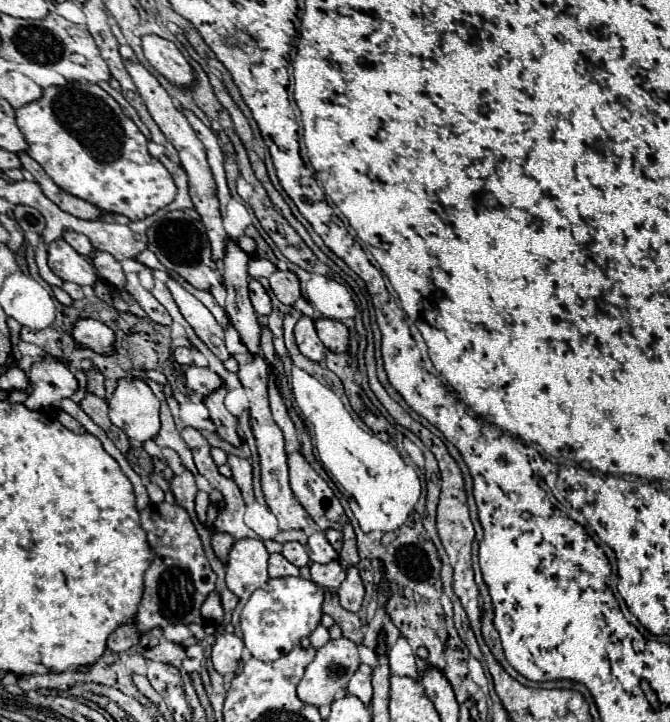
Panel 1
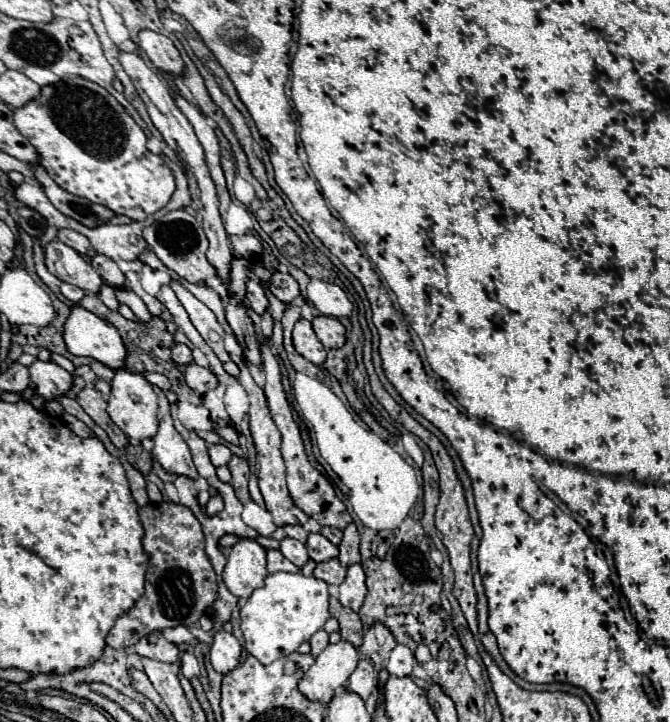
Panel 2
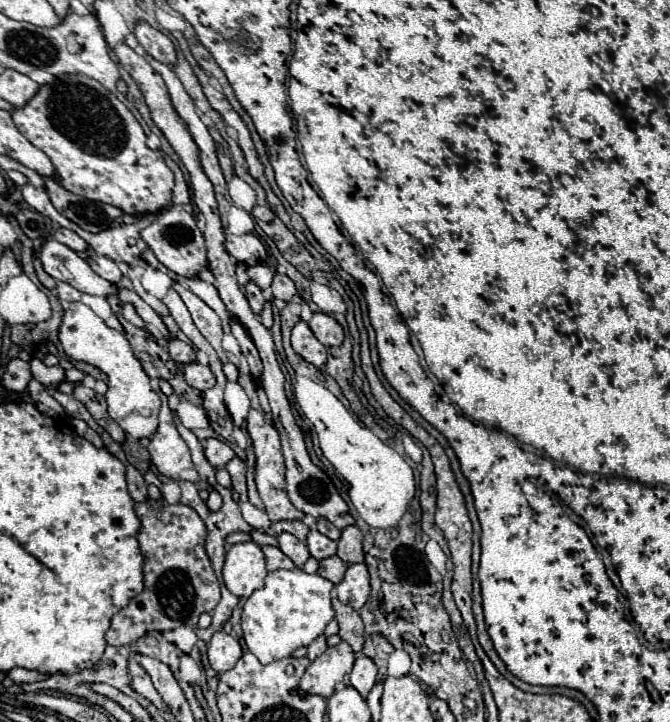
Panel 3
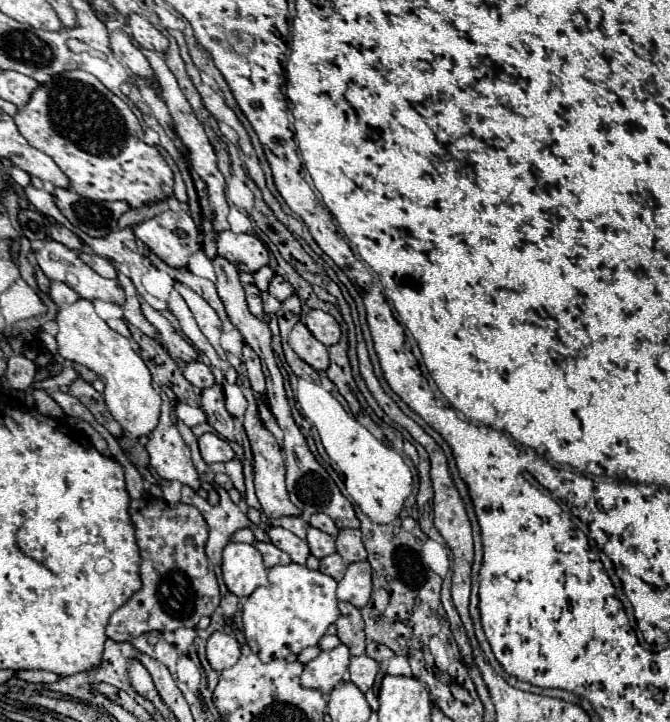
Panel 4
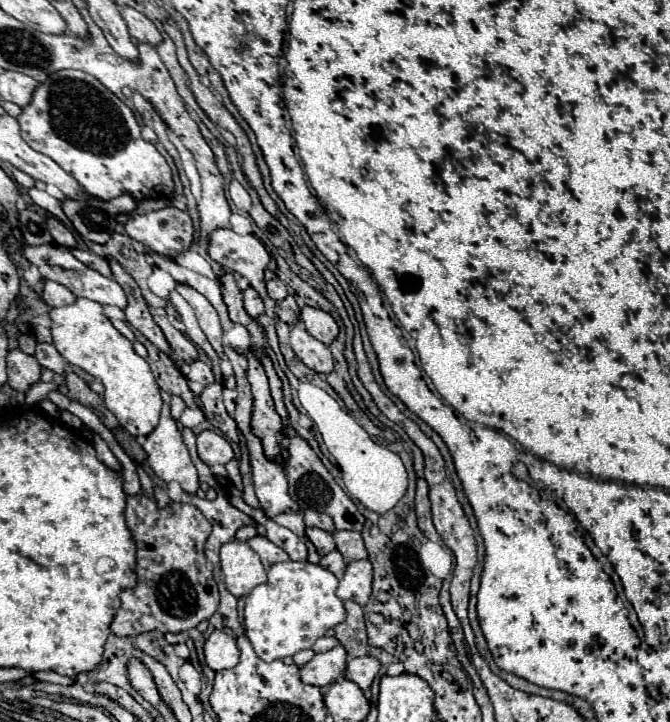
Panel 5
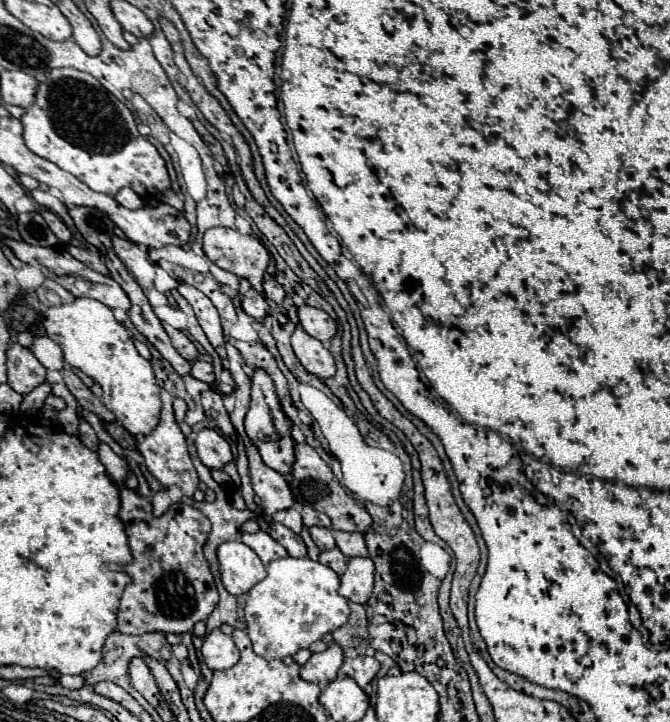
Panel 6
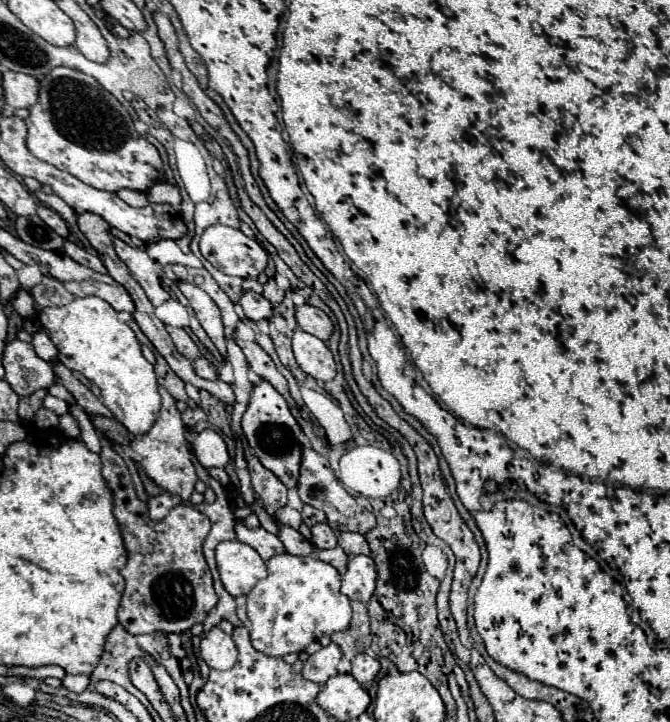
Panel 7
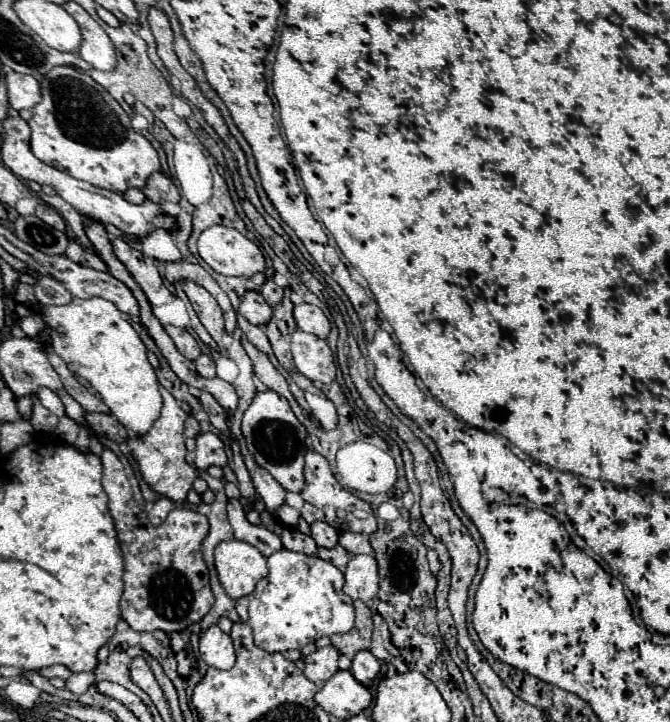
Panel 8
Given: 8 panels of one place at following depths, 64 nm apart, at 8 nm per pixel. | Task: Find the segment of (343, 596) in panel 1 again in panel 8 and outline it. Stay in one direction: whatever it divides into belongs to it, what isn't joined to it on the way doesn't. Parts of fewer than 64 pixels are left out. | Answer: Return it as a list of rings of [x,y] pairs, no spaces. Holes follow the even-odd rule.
[[[350,556],[344,576],[344,592],[352,600],[368,602],[378,594],[378,566],[374,556]]]

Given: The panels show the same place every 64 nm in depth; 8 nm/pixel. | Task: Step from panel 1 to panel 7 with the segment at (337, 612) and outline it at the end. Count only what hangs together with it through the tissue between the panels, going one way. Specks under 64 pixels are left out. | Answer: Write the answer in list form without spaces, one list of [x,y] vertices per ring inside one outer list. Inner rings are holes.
[[[352,602],[354,608],[354,616],[352,616],[352,624],[350,630],[340,632],[332,636],[334,642],[340,642],[342,650],[346,656],[354,656],[358,650],[366,652],[370,648],[370,620],[368,620],[368,610],[362,602]]]

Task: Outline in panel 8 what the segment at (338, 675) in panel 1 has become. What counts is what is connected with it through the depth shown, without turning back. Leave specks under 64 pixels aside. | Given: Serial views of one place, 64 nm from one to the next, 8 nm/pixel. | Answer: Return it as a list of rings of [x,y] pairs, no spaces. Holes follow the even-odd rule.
[[[330,644],[326,648],[318,648],[316,652],[308,654],[304,658],[306,668],[304,668],[304,676],[316,684],[326,682],[336,670],[338,670],[338,650]]]

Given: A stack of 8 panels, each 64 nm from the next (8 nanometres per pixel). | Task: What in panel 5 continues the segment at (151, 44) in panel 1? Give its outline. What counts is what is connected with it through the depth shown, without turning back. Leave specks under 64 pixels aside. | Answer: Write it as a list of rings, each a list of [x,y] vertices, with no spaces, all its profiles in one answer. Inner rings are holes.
[[[130,6],[122,8],[120,14],[122,14],[122,18],[128,26],[130,36],[134,36],[138,42],[148,42],[148,44],[160,42],[160,32],[156,30],[156,26],[144,14],[140,14],[138,10],[134,10]]]

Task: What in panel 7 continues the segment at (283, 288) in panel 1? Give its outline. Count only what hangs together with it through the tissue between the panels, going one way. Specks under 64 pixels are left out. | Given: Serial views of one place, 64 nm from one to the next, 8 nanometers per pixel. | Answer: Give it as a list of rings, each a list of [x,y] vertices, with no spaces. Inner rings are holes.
[[[270,278],[266,284],[264,284],[264,292],[262,292],[268,300],[270,300],[270,304],[272,306],[276,306],[276,304],[280,304],[282,300],[284,300],[284,290],[282,288],[278,288],[276,286],[276,282]]]

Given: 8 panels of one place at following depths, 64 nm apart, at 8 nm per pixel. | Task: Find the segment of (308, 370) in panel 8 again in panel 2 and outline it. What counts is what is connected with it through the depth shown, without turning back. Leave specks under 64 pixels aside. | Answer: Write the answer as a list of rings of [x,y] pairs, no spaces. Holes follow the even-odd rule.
[[[300,318],[294,326],[294,332],[292,332],[292,342],[294,342],[294,348],[298,354],[302,354],[306,360],[310,360],[312,364],[316,366],[322,366],[324,360],[326,360],[326,350],[324,346],[320,344],[320,340],[316,338],[314,330],[312,330],[312,324],[304,318]]]

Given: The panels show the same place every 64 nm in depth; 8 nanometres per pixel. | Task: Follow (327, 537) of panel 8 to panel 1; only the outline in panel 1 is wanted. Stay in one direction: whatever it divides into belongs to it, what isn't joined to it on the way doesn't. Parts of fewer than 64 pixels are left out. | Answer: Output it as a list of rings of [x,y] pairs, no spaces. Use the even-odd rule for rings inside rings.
[[[314,532],[308,538],[306,550],[308,550],[310,560],[318,562],[318,564],[328,564],[328,562],[332,562],[332,560],[338,558],[338,552],[330,546],[330,542],[326,540],[326,536],[322,532]]]

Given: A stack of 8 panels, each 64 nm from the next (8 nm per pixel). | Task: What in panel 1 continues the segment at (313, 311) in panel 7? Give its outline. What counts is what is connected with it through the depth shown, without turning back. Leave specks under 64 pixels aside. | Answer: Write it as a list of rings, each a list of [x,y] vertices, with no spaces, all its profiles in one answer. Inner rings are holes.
[[[320,318],[314,322],[314,326],[318,332],[318,338],[330,352],[344,352],[348,348],[348,328],[342,322]]]

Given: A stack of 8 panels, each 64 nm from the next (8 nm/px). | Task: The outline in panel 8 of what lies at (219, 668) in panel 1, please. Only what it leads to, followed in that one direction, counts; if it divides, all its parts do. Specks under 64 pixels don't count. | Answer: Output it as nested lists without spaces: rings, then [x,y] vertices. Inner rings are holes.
[[[210,626],[200,634],[200,654],[208,666],[220,670],[228,670],[236,662],[232,640],[218,626]]]

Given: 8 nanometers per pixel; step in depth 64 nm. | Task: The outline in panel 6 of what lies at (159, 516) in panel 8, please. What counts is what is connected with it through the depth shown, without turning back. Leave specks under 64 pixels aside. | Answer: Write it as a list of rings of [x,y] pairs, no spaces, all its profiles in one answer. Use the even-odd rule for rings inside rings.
[[[160,490],[160,492],[156,492],[152,496],[152,508],[154,508],[156,516],[162,516],[170,508],[170,504],[172,504],[172,500],[170,500],[170,496],[168,496],[166,490]]]

